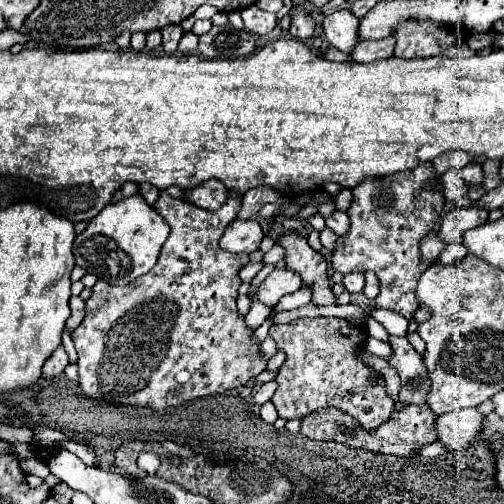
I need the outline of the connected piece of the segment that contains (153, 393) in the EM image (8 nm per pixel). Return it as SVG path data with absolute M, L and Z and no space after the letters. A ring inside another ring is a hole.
M162 191L160 199L158 199L158 203L154 207L166 219L166 223L172 227L170 237L166 239L156 265L146 275L138 277L136 281L132 281L132 283L128 283L124 287L114 287L114 285L106 285L106 281L96 281L96 285L92 287L92 295L86 301L86 317L80 323L80 327L72 333L76 351L80 355L80 359L78 359L80 387L82 387L82 391L88 397L100 399L100 401L106 401L106 403L118 403L118 405L130 405L130 407L150 407L150 409L156 409L156 407L178 407L182 403L188 403L197 398L212 396L214 393L224 393L228 389L236 389L236 387L244 385L246 381L250 381L252 377L256 377L258 373L262 373L266 369L266 361L262 361L258 357L258 343L250 341L250 333L252 331L244 325L244 319L236 311L236 297L238 297L238 287L240 287L238 269L248 263L248 255L226 253L224 249L218 247L218 241L220 241L224 229L234 221L234 217L240 211L240 195L230 193L226 203L224 203L224 207L220 207L218 211L208 211L208 209L202 209L202 207L194 207L194 203L172 199L166 191ZM108 343L118 343L118 355L108 355Z

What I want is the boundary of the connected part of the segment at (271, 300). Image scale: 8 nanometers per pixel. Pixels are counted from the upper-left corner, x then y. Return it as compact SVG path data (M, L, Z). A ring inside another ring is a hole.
M274 269L256 289L256 299L262 305L276 305L276 301L288 293L294 293L302 287L302 279L298 273L290 269Z

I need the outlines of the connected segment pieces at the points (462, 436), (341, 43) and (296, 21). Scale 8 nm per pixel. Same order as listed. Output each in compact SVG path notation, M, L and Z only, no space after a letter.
M456 409L452 413L438 415L434 421L434 431L444 447L464 451L478 435L482 419L484 415L480 415L476 409Z
M340 9L326 15L322 27L328 43L346 55L350 55L356 43L360 43L360 35L358 35L360 21L348 9Z
M292 7L290 9L290 17L292 17L292 25L290 25L290 35L296 39L308 39L314 35L316 23L312 19L312 15L302 9L302 7Z

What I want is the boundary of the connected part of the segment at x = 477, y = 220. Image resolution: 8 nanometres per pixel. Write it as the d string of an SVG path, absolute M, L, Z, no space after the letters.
M454 207L440 223L440 237L444 243L460 243L464 233L488 221L488 213L474 207Z

